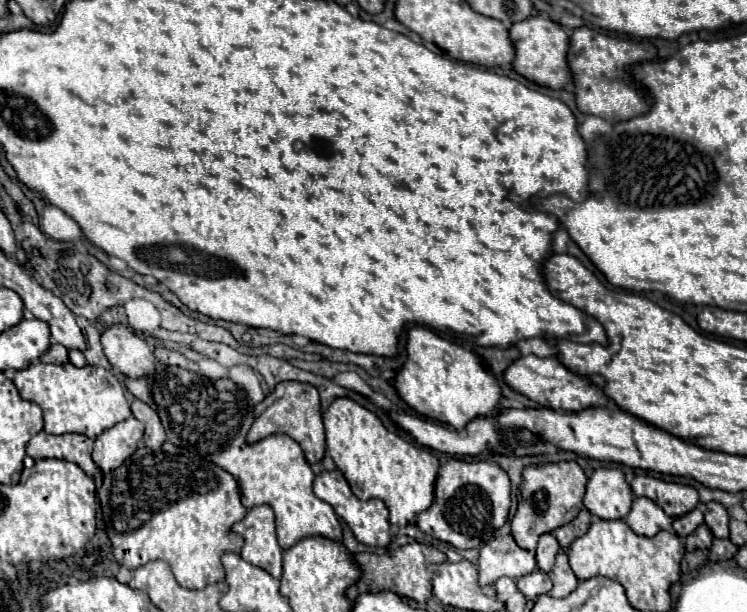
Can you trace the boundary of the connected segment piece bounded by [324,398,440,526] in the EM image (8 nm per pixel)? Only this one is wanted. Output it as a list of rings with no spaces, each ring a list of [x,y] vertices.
[[[336,398],[324,412],[326,448],[358,498],[380,498],[390,510],[390,524],[410,524],[434,500],[438,458],[422,446],[390,432],[380,418],[350,398]]]

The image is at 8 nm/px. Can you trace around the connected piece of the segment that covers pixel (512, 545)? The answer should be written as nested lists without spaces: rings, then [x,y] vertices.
[[[496,536],[490,538],[480,548],[480,584],[494,584],[498,578],[520,578],[524,574],[530,574],[536,568],[536,556],[524,548],[520,548],[514,538],[508,536]]]

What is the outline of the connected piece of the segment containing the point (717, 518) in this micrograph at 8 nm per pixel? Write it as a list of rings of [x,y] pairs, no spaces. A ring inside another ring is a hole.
[[[708,502],[704,508],[704,522],[716,538],[728,538],[728,512],[720,502]]]

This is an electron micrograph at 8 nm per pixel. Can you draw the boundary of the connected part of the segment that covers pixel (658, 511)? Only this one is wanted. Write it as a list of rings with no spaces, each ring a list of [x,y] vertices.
[[[644,496],[634,498],[626,522],[640,536],[654,536],[658,530],[672,530],[672,518],[654,500]]]

